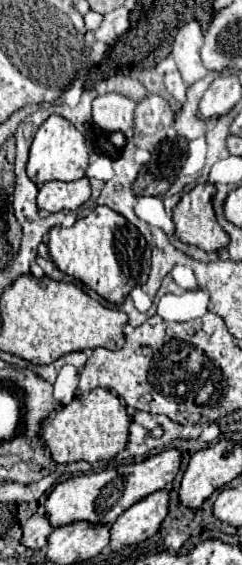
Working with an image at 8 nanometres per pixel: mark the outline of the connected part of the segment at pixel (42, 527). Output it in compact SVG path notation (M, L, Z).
M37 513L33 515L25 527L23 527L23 539L21 543L29 549L43 549L47 545L49 535L53 533L53 525L49 523L49 515L45 513Z

